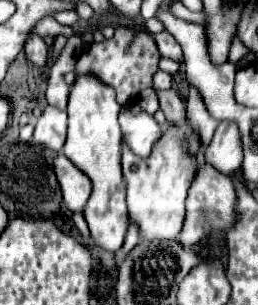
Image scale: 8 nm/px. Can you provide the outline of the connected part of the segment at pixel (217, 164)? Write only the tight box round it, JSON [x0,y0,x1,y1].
[203,122,241,176]

